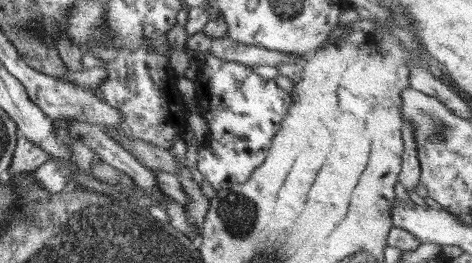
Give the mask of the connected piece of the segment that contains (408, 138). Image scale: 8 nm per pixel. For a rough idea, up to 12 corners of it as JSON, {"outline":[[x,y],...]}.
{"outline":[[410,121],[403,122],[397,184],[413,191],[420,167]]}

